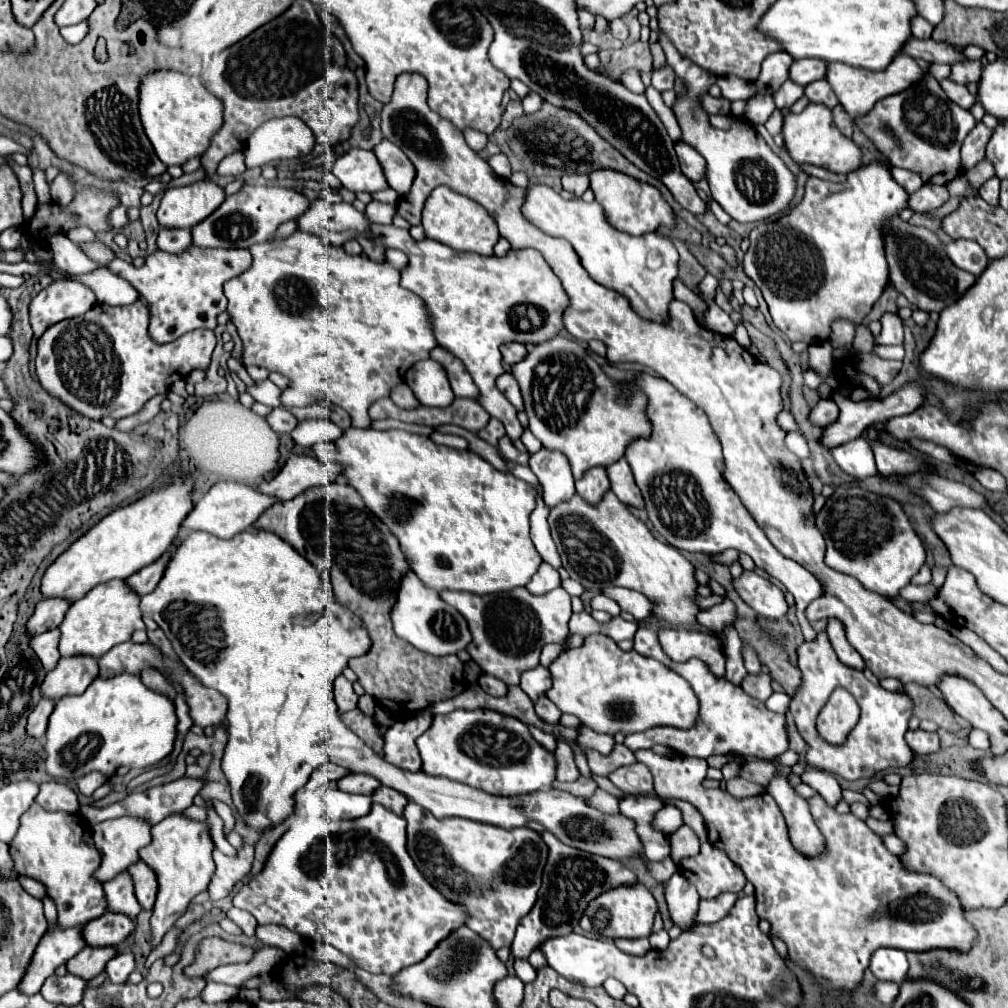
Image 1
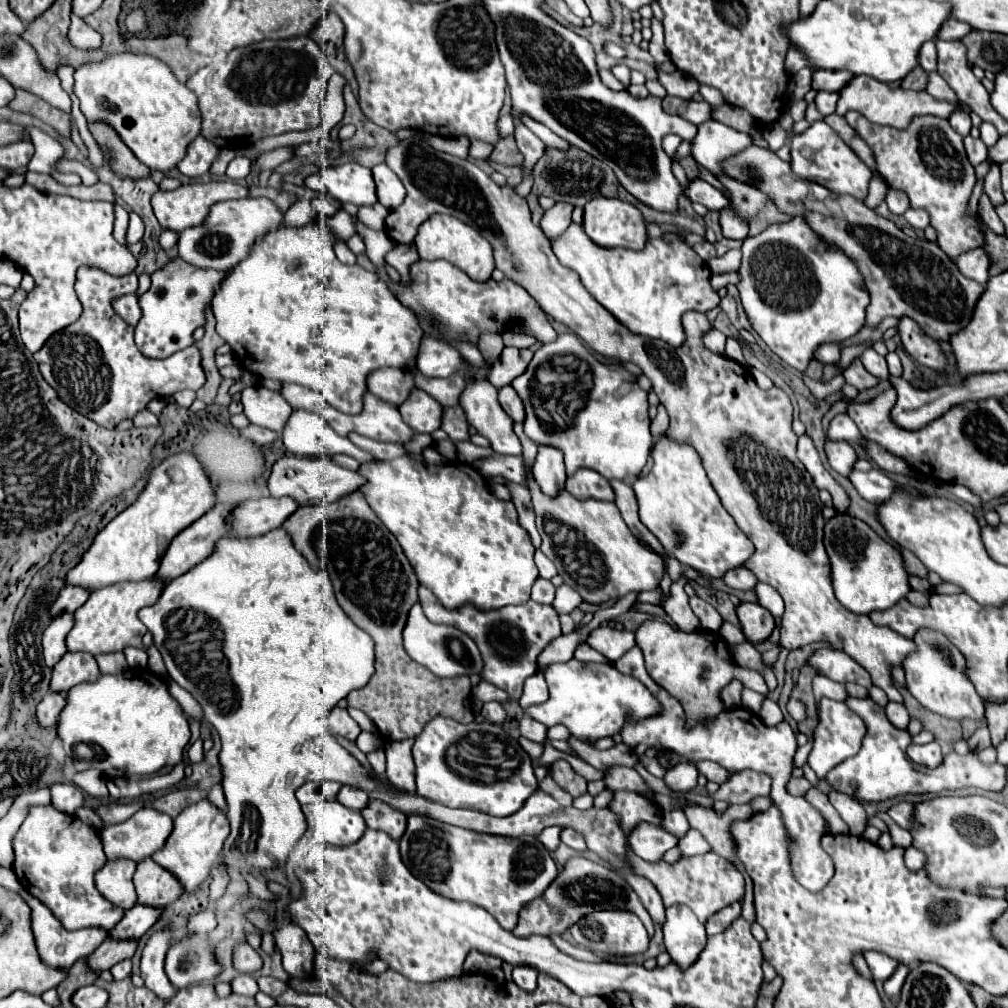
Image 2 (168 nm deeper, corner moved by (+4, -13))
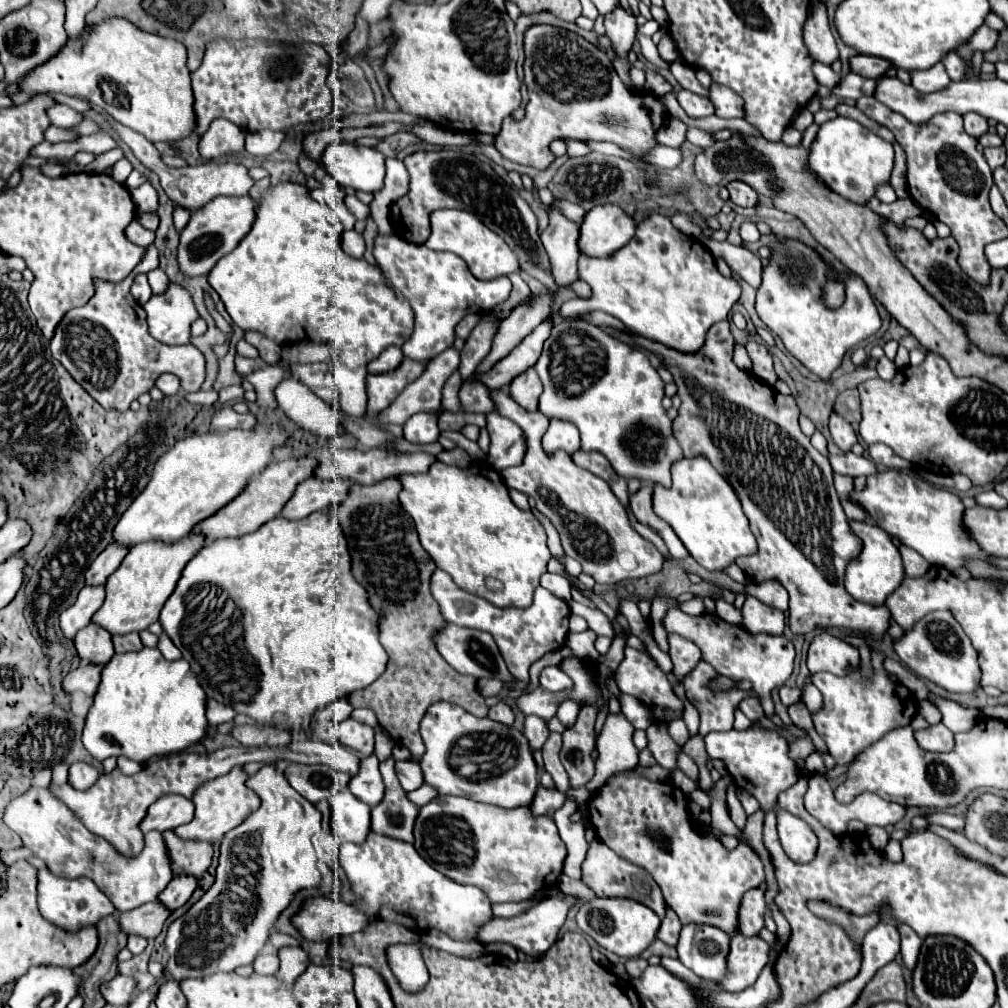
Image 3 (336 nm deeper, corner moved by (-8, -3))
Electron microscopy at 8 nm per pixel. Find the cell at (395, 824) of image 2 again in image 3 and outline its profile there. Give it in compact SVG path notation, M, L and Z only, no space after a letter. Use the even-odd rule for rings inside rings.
M394 757L380 761L379 770L386 791L384 791L384 799L372 809L372 829L376 833L412 843L414 841L412 829L418 817L418 805L414 805L408 799L406 791L398 781L394 765L396 765Z

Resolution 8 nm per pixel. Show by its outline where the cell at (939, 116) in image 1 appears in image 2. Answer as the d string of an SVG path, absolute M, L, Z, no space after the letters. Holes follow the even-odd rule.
M848 111L848 125L872 147L878 173L892 189L908 195L912 209L924 209L930 215L930 225L936 229L940 249L956 259L958 255L984 245L984 225L978 215L968 215L968 201L976 183L974 167L966 159L962 137L948 121L936 117L916 117L906 131L868 123L858 111Z

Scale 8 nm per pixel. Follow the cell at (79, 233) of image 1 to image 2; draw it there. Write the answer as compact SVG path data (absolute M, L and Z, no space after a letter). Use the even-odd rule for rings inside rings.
M82 267L78 269L74 289L82 303L82 315L76 323L54 333L44 347L34 353L42 377L58 391L64 403L98 425L112 429L122 419L132 419L152 399L172 396L182 389L198 391L204 385L200 351L194 345L166 359L148 359L134 345L134 327L112 309L112 301L118 295L136 292L136 273L112 277L98 269Z

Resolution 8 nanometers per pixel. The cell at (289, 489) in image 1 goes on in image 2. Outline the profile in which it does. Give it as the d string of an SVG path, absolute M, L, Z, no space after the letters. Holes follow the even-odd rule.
M294 455L278 459L274 463L272 475L268 479L268 487L270 487L272 497L292 497L300 505L334 503L340 497L358 491L362 487L362 483L366 483L366 479L362 479L362 475L336 465L330 457L314 459L314 457L294 457Z

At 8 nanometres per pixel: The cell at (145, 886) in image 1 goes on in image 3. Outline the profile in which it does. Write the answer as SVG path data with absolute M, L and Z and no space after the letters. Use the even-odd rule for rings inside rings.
M166 831L162 833L162 837L168 851L172 875L192 875L196 879L202 879L202 875L212 863L212 847L198 845L198 841L182 841L174 835L174 831Z

